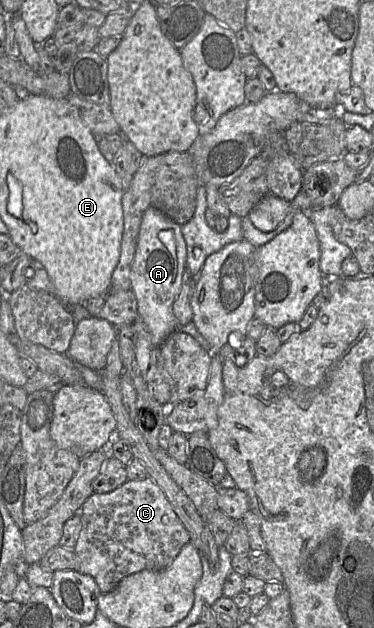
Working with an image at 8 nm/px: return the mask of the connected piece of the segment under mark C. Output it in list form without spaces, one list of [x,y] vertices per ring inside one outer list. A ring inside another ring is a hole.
[[[150,477],[127,480],[108,493],[93,492],[79,512],[81,529],[74,551],[79,560],[79,572],[90,575],[96,581],[101,594],[115,589],[126,576],[142,570],[161,570],[168,567],[181,548],[190,542],[190,534],[173,510],[162,489]]]

